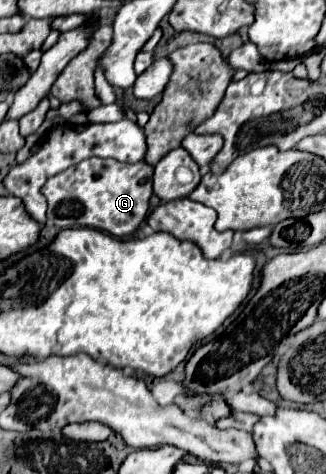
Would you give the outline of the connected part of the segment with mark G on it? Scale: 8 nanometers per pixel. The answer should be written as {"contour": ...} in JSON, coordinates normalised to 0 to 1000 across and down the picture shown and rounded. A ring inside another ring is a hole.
{"contour":[[[273,333],[163,371],[132,392],[150,443],[144,464],[175,481],[298,481],[347,498],[396,498],[445,464],[469,414],[469,350]]]}

